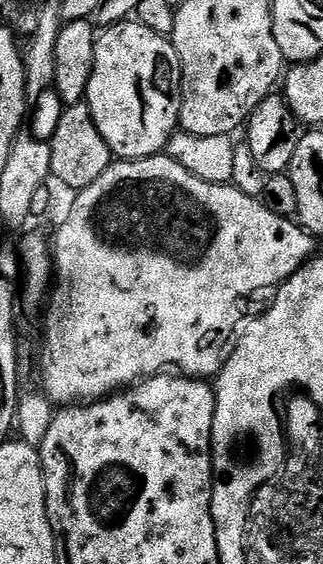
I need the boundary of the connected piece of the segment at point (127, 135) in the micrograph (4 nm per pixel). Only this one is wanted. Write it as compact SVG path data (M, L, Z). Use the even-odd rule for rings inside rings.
M136 20L104 27L97 36L95 64L87 84L85 102L95 120L95 128L103 132L103 140L107 140L118 159L151 158L162 153L171 136L178 133L181 121L181 61L172 41L159 32L151 32L151 28Z

